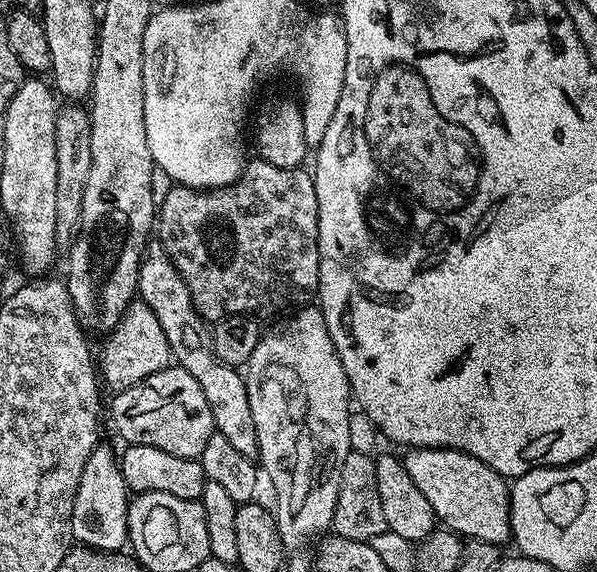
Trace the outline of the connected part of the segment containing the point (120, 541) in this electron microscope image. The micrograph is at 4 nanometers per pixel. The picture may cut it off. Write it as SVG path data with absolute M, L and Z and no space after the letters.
M106 442L99 443L98 447L92 450L88 462L84 464L84 474L80 474L80 486L74 499L71 537L79 545L101 552L123 551L130 538L126 515L130 509L131 499L131 493L124 482L119 457Z

